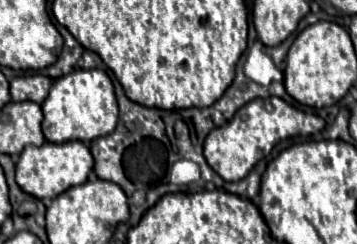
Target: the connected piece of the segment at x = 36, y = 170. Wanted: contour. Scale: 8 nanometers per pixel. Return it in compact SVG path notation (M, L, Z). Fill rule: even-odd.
M46 141L42 147L26 147L20 153L20 161L16 165L16 183L24 193L36 199L54 199L66 189L82 185L88 179L92 165L92 153L82 141L68 141L60 145Z

